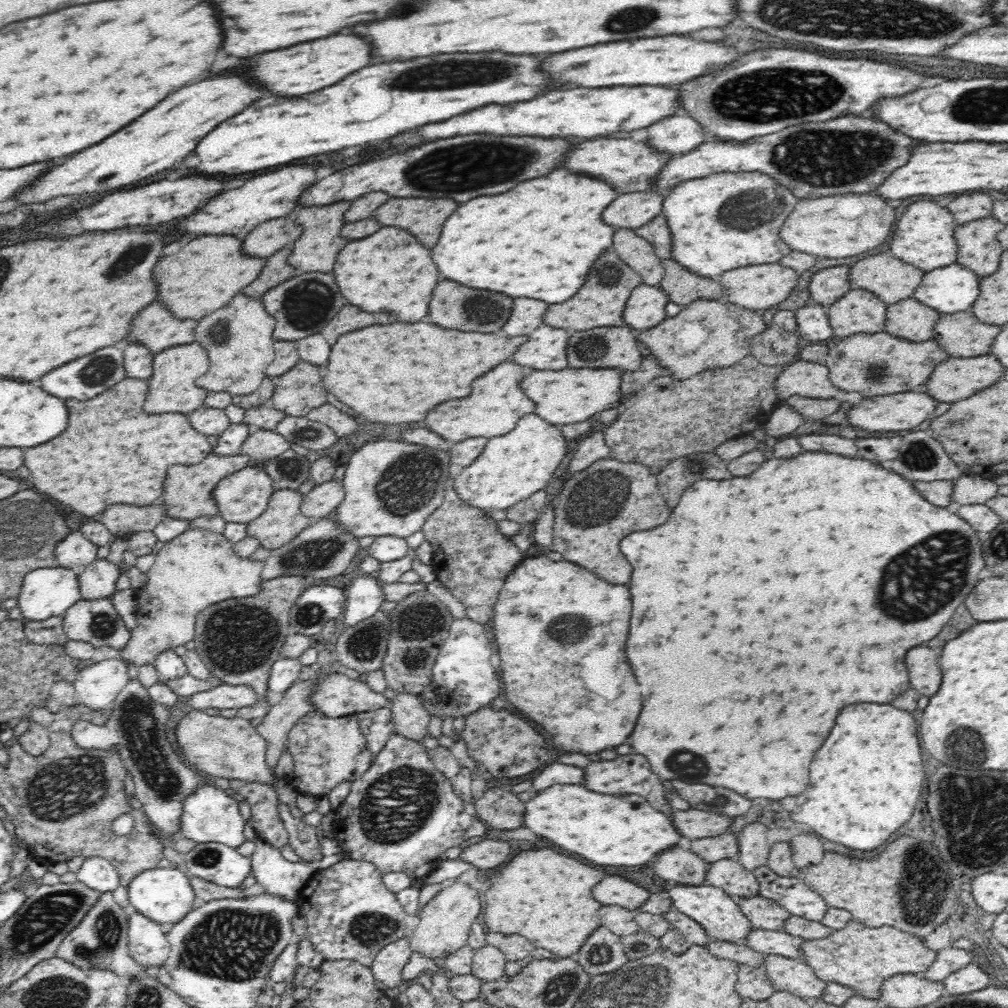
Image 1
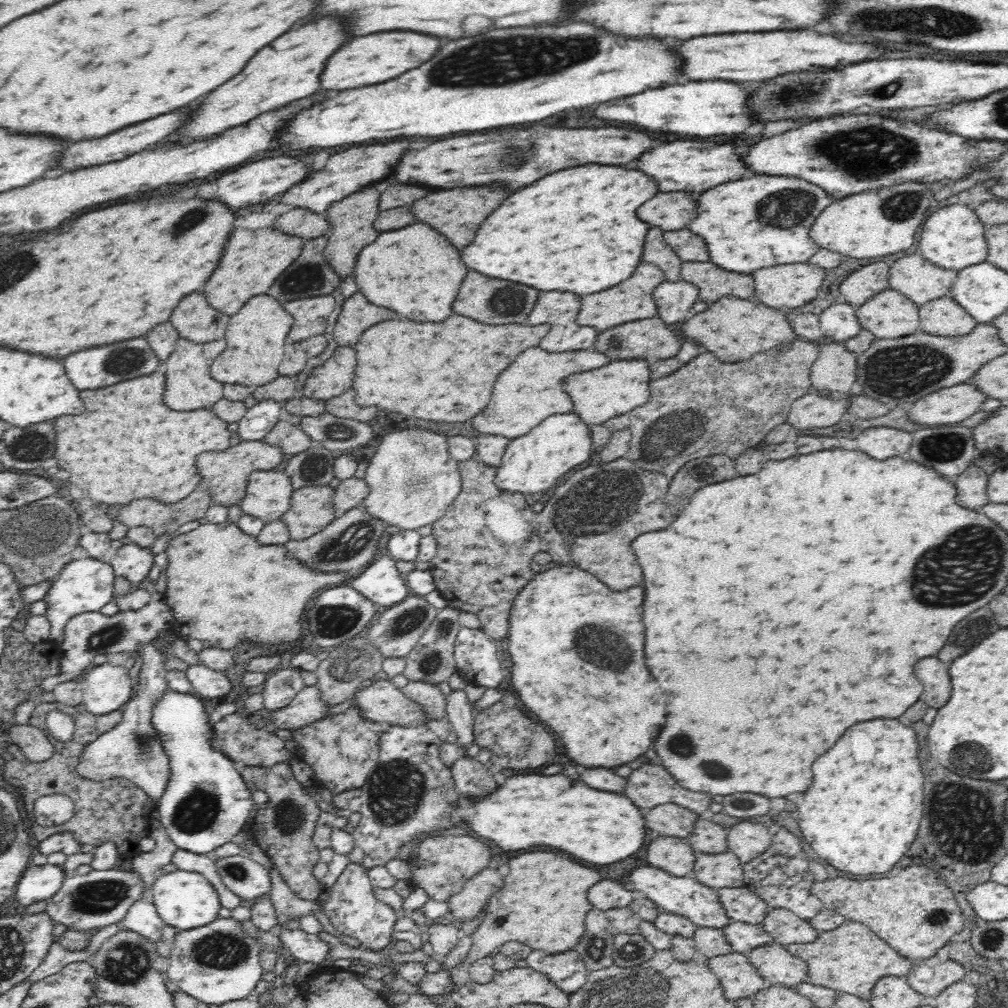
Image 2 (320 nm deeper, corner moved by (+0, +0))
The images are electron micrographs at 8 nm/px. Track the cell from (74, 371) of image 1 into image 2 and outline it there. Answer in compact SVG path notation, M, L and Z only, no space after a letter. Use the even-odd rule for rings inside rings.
M146 336L136 338L136 340L106 344L104 348L88 348L84 352L76 352L76 354L64 358L64 366L66 366L68 378L72 380L72 384L78 390L102 388L102 386L110 386L110 384L116 384L122 380L132 380L132 378L138 378L144 374L156 373L156 368L162 370L162 362L156 356Z

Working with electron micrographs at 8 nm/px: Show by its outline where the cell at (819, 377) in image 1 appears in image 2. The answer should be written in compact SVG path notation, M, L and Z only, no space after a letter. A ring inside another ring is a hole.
M842 342L820 345L819 357L811 368L811 383L816 392L830 390L836 394L848 394L852 384L857 382L857 355L855 352L850 352Z

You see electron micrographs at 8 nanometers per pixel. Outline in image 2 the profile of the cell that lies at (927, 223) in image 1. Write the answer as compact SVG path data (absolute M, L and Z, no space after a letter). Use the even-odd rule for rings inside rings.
M960 204L946 206L934 212L922 226L922 234L918 240L918 253L932 264L954 271L986 261L988 254L986 226L974 212L972 206L960 206Z

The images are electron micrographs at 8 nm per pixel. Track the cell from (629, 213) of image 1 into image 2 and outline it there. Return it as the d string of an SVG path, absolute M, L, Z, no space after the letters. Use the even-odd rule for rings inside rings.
M672 191L664 192L648 200L638 208L638 218L658 226L662 230L675 231L689 228L690 223L698 214L698 202L694 204L694 198L688 196L688 192Z

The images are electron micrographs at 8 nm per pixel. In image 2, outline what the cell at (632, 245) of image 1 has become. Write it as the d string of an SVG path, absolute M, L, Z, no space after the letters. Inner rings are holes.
M650 228L648 236L646 236L646 244L644 244L644 256L642 260L646 262L654 262L656 266L660 266L666 275L666 281L677 282L682 279L682 260L672 247L666 242L662 236L660 228Z

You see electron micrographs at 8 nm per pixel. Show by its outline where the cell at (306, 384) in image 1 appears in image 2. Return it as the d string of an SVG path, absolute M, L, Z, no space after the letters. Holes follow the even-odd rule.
M338 345L334 354L322 366L313 368L298 395L327 401L330 397L338 396L352 388L354 370L356 350L348 348L348 345Z

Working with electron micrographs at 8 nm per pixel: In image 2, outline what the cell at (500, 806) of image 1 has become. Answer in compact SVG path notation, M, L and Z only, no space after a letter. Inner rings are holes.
M462 756L450 768L456 790L461 796L484 796L498 786L488 773L488 765L478 762L474 757Z

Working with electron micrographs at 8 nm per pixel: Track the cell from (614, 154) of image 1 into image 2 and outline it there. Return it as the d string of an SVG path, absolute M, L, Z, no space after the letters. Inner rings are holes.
M678 140L667 144L656 144L650 152L642 154L638 160L638 170L650 174L656 182L660 192L684 191L706 192L724 184L728 180L742 180L744 176L752 174L748 166L740 160L730 144L714 144L714 142L692 142L692 140Z

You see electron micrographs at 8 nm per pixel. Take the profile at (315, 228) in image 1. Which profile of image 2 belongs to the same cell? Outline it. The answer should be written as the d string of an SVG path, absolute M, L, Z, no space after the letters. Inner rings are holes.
M378 186L366 187L362 192L356 192L336 204L332 204L326 212L328 212L326 217L332 226L332 230L329 230L328 234L328 246L324 249L326 260L330 262L330 266L336 270L336 274L340 278L346 278L352 272L352 268L356 266L356 258L362 252L362 248L372 244L372 240L376 240L376 236L378 236L378 232L374 230L372 224L380 216L378 214L380 212L380 190L378 190Z

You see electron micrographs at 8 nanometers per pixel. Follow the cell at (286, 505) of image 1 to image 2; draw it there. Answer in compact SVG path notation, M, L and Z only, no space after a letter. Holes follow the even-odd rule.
M330 485L307 486L292 493L290 508L281 516L292 539L314 536L339 516L334 493L335 488Z

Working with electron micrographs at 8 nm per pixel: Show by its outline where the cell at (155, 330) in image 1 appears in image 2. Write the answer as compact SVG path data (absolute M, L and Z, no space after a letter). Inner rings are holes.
M204 294L186 296L172 312L173 327L179 336L196 343L207 343L225 338L230 316L212 308Z

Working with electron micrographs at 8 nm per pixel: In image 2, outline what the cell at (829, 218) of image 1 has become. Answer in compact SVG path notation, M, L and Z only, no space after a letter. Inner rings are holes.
M896 184L892 188L862 192L830 204L812 224L812 240L828 250L849 258L878 258L908 250L916 242L916 232L926 220L926 212L934 202L932 192L924 184Z

